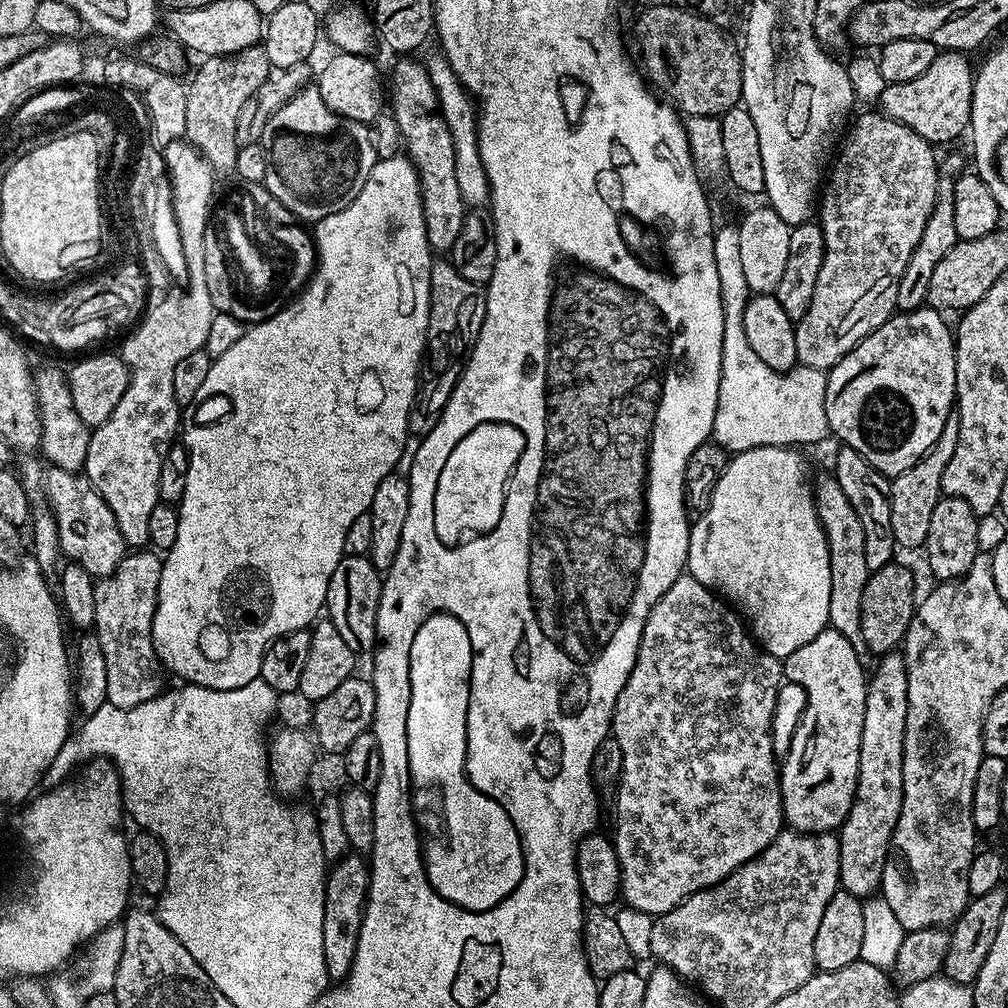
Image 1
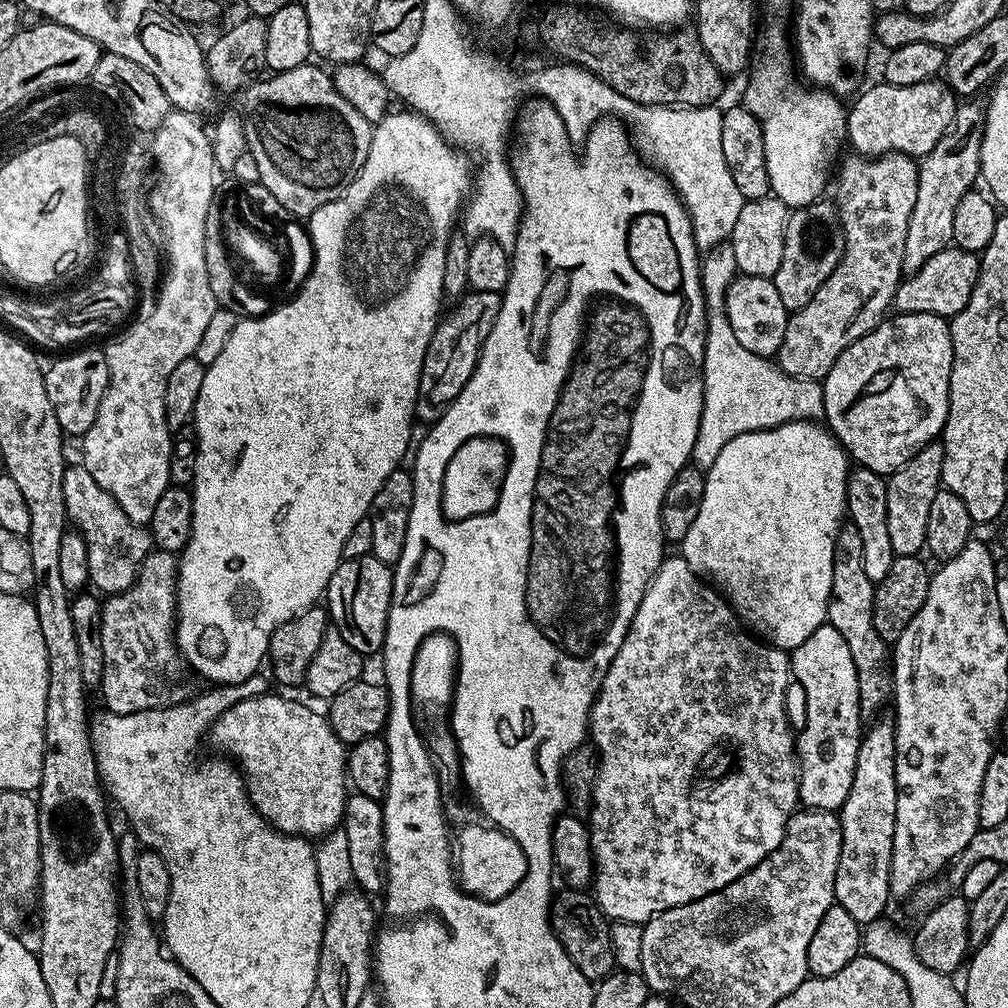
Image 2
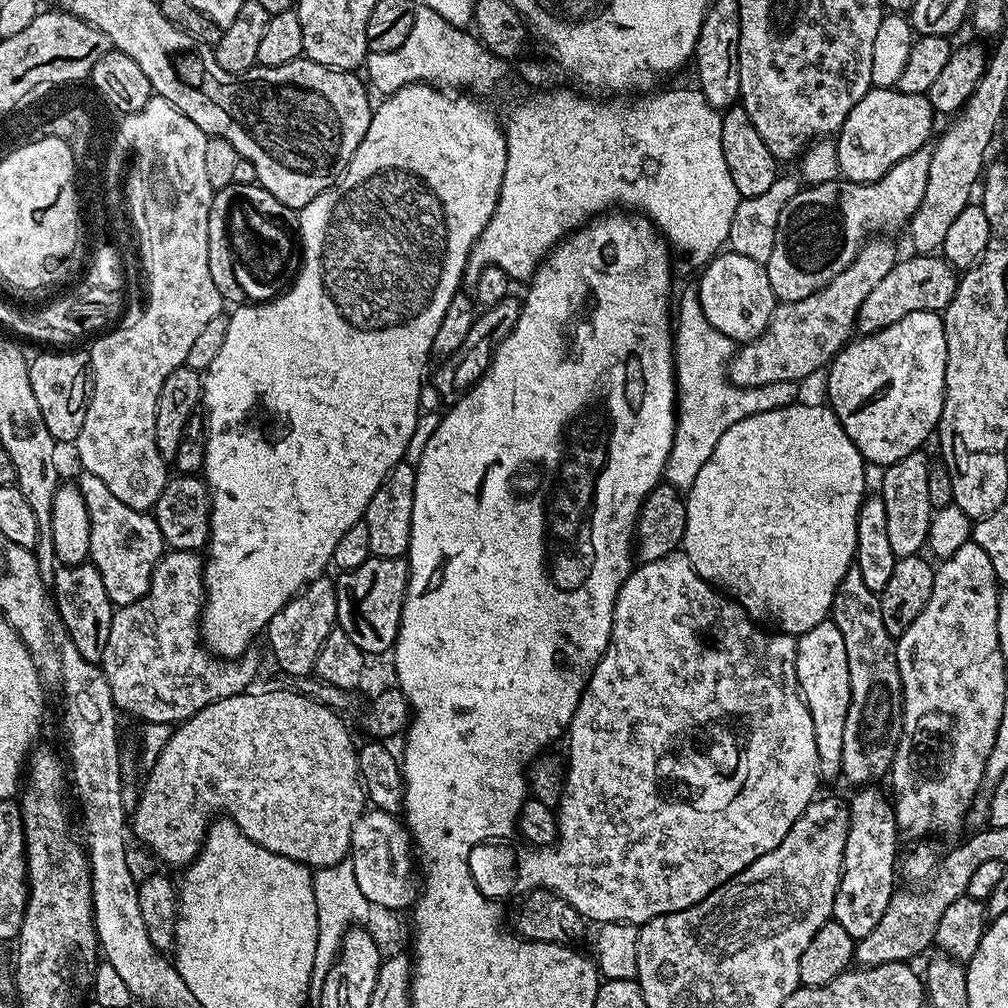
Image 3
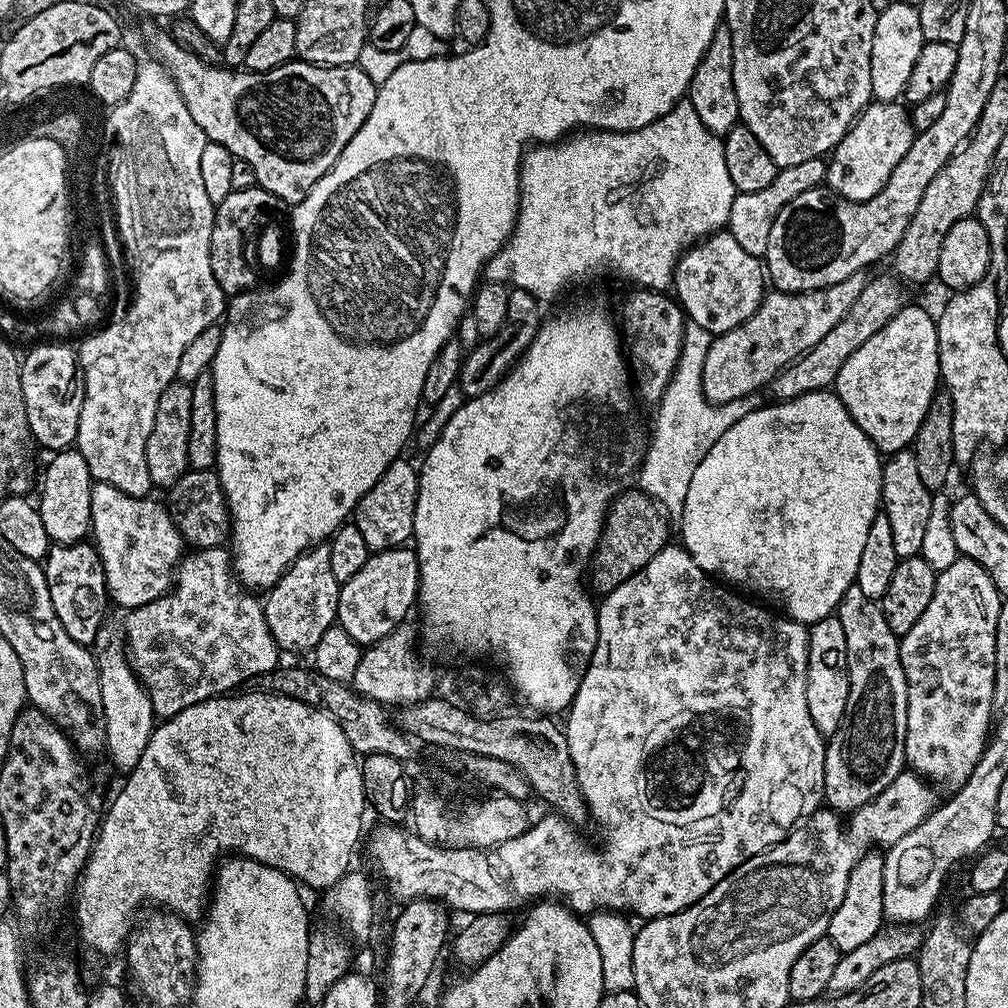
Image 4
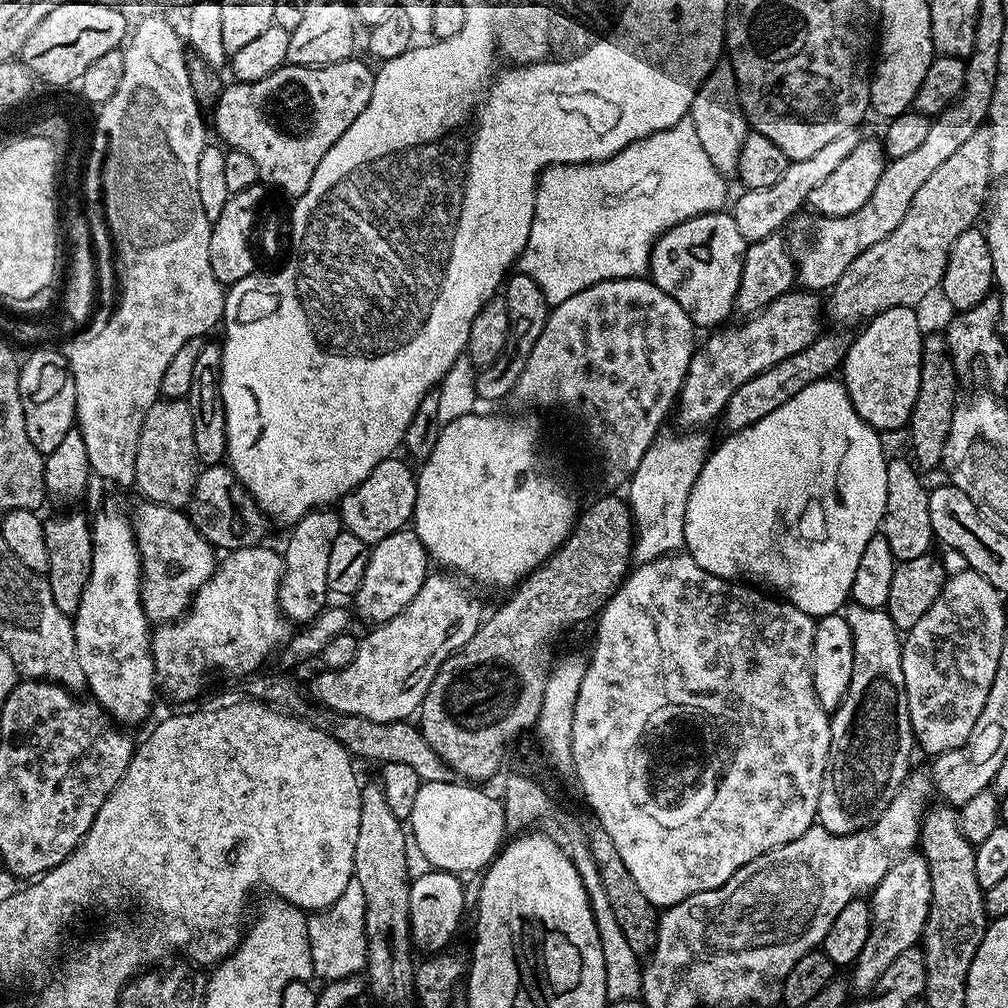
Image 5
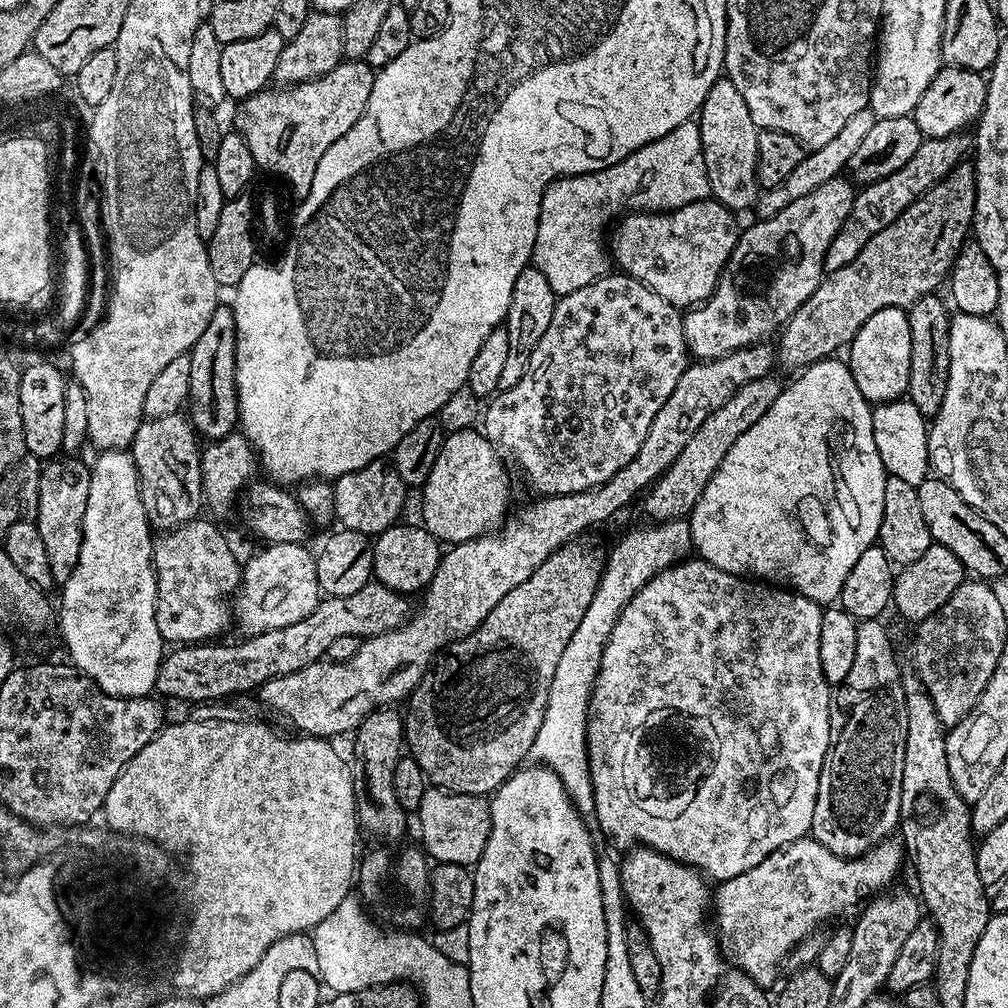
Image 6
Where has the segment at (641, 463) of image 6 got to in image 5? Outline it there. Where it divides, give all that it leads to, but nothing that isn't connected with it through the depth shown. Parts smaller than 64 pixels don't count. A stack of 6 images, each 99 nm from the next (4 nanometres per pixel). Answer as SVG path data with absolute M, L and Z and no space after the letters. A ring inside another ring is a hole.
M812 290L787 292L770 302L761 312L749 315L745 324L737 328L724 326L713 331L709 335L713 336L705 344L703 341L690 358L690 366L674 408L674 416L680 419L679 427L696 430L704 426L700 424L710 423L715 416L717 419L723 413L726 402L730 402L730 394L734 394L738 386L750 382L750 378L762 374L762 370L770 370L770 366L782 362L782 358L790 358L790 354L798 354L798 350L810 347L822 332L822 300L816 296L819 295ZM433 571L424 579L418 594L414 594L406 610L394 614L394 618L385 624L375 625L369 636L359 637L358 654L354 654L354 662L350 662L350 666L320 670L312 684L312 692L321 700L320 704L325 709L342 715L360 715L380 723L407 721L419 713L420 704L426 698L426 690L430 690L430 682L434 682L442 662L466 646L466 642L474 638L482 623L479 602L466 589L460 588L461 581L455 575L440 572Z

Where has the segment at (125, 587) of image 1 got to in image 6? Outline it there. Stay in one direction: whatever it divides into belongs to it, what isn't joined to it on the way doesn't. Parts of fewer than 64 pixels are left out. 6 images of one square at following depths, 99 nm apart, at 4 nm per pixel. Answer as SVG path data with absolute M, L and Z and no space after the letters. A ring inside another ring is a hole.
M268 544L257 556L250 557L248 564L246 560L240 574L240 587L230 604L235 627L240 627L245 637L278 630L302 622L306 614L314 614L322 593L315 555L306 549L304 544Z

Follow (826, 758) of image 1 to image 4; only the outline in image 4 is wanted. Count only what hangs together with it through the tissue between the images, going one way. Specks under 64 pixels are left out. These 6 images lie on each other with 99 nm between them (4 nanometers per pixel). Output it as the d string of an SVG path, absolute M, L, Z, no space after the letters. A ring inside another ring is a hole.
M833 615L811 625L808 633L808 685L806 698L810 706L810 718L818 726L820 735L830 738L842 722L848 697L848 663L846 662L846 634L842 622Z

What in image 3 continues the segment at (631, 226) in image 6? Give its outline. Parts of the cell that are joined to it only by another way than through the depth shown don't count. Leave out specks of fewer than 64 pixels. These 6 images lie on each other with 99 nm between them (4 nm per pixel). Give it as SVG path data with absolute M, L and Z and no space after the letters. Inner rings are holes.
M731 250L721 251L703 265L700 276L700 305L706 314L706 322L734 342L757 340L766 330L777 306L777 298L770 286L767 267L746 254Z

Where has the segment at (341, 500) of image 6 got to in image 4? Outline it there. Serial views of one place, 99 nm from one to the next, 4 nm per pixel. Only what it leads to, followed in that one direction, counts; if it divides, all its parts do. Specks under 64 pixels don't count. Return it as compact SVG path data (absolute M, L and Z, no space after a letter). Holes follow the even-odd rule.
M401 458L390 462L382 478L378 478L378 482L374 482L374 486L362 494L358 506L352 511L351 523L358 526L369 553L381 552L387 548L402 548L409 543L408 539L413 539L420 478L417 465L407 464L406 460Z

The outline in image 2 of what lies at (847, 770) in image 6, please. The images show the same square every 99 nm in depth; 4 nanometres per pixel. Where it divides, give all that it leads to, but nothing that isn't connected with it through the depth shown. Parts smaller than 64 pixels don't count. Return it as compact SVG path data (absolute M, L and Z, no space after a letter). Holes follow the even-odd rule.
M845 523L836 533L834 574L828 602L827 623L832 624L834 630L838 630L842 638L846 638L846 646L850 646L850 658L854 658L854 670L858 674L860 714L864 718L875 717L881 711L879 708L887 700L889 703L893 699L890 644L881 638L878 630L874 630L872 611L875 597L876 585L870 582L870 578L866 578L866 566L862 562L862 538L853 524Z

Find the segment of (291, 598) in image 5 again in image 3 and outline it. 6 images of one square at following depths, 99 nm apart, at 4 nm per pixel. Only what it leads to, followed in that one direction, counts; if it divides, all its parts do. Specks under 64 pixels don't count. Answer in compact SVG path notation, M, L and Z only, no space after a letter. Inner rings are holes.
M328 578L310 580L293 600L286 602L286 606L282 606L282 610L278 610L278 614L274 614L274 618L270 618L266 629L268 648L272 651L272 656L276 659L277 666L286 675L296 676L295 678L311 677L316 670L318 650L322 650L322 642L326 642L330 630L334 627L337 627L335 583L331 579L328 580Z

